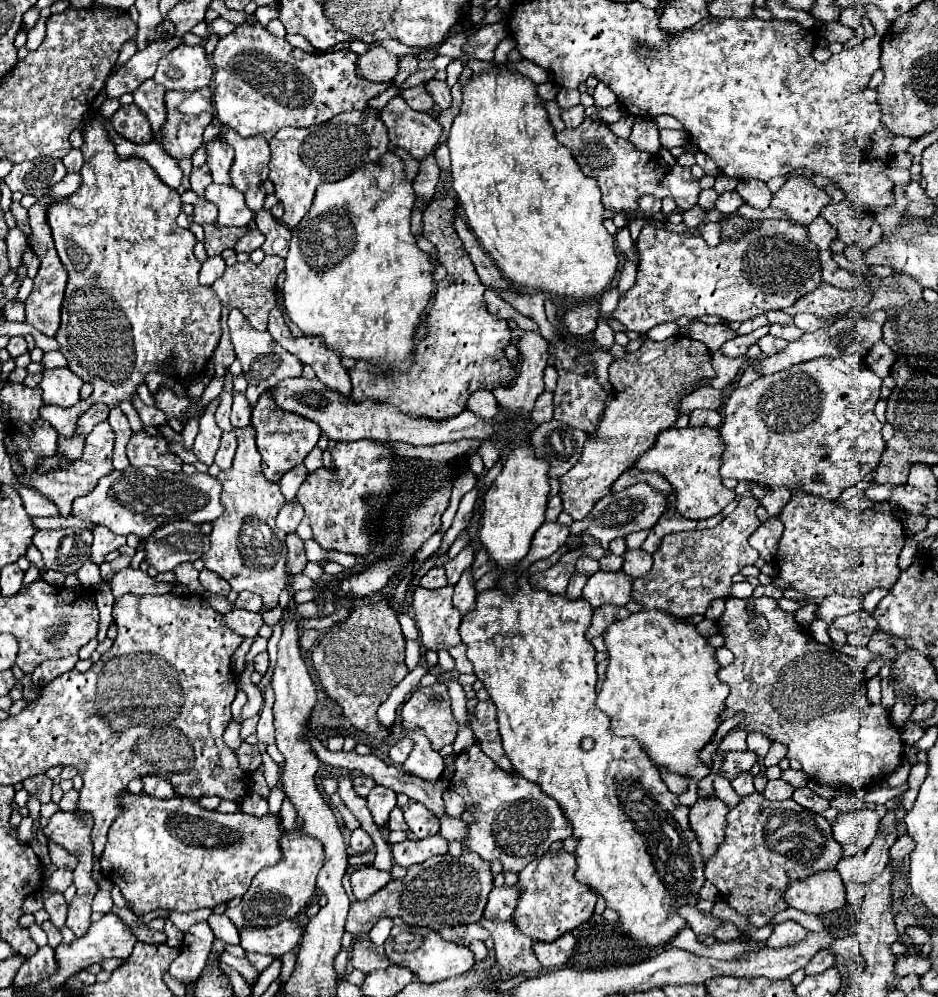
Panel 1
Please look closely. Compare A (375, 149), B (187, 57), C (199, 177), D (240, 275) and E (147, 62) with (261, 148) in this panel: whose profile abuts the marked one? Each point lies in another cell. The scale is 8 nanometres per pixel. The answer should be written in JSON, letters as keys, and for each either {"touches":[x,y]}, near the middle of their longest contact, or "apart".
{"A":{"touches":[269,159]},"B":"apart","C":"apart","D":"apart","E":"apart"}

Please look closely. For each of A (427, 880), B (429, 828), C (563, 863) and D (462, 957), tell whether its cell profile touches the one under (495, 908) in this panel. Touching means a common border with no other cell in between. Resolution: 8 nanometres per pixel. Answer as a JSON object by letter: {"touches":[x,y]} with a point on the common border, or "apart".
{"A":{"touches":[487,901]},"B":"apart","C":{"touches":[518,899]},"D":"apart"}

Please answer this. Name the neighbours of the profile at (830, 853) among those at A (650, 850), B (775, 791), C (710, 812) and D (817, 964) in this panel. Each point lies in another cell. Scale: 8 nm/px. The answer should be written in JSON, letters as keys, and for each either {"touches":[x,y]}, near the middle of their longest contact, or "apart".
{"A":{"touches":[703,872]},"B":{"touches":[774,800]},"C":{"touches":[723,838]},"D":"apart"}

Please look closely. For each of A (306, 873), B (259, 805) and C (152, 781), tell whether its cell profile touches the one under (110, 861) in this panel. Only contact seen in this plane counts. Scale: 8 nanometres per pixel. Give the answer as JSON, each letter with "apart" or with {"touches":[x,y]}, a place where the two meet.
{"A":{"touches":[267,866]},"B":{"touches":[253,815]},"C":{"touches":[157,797]}}

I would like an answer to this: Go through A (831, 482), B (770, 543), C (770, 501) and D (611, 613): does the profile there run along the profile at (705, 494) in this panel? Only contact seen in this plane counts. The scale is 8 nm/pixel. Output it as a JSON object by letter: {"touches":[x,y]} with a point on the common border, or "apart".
{"A":{"touches":[722,453]},"B":"apart","C":"apart","D":"apart"}

